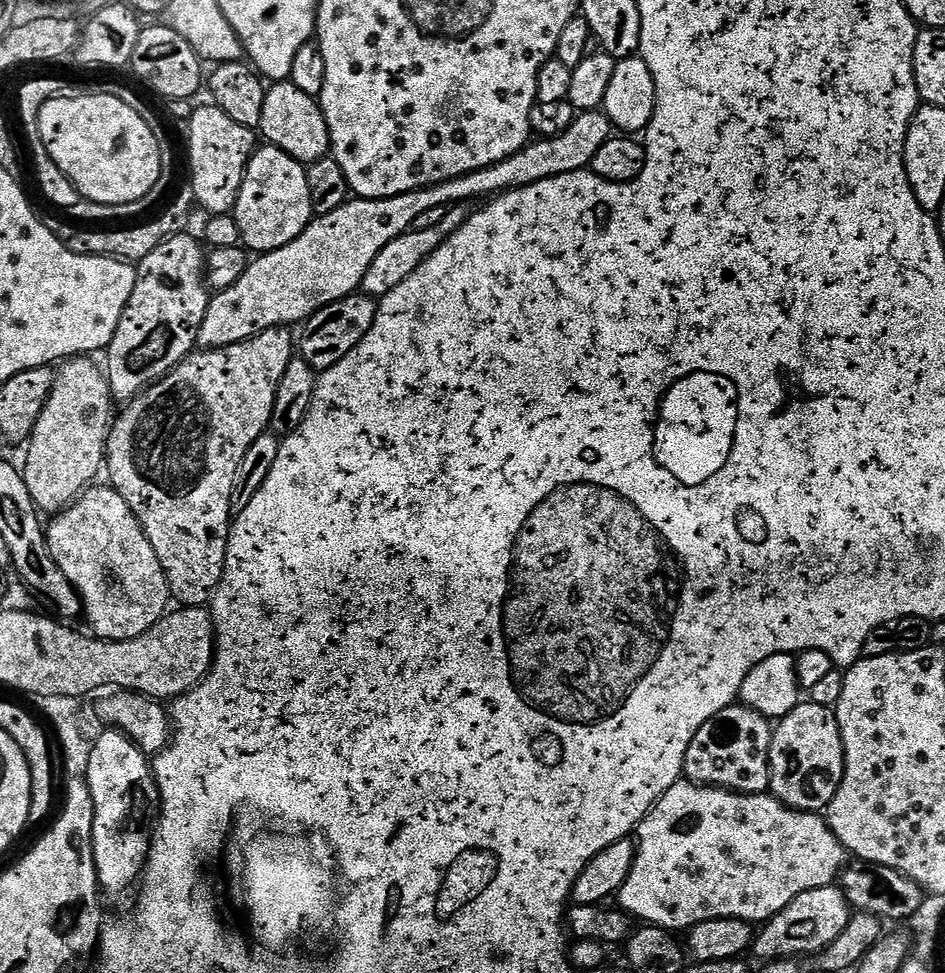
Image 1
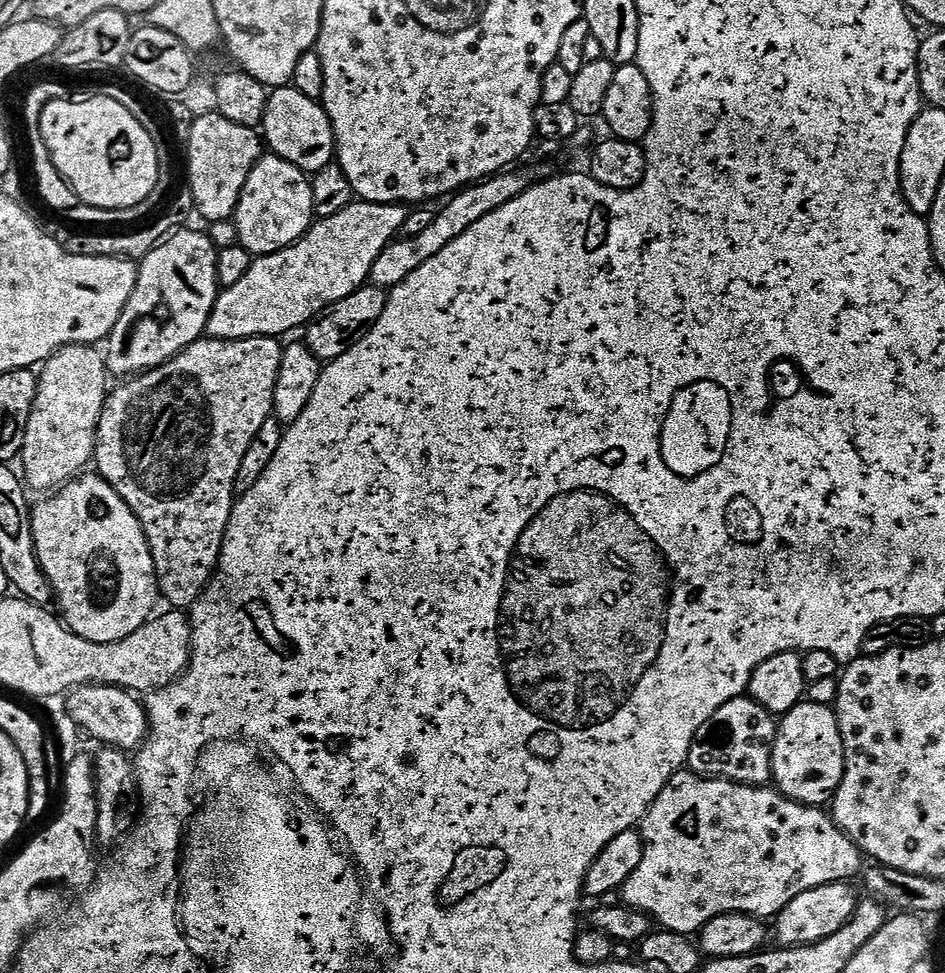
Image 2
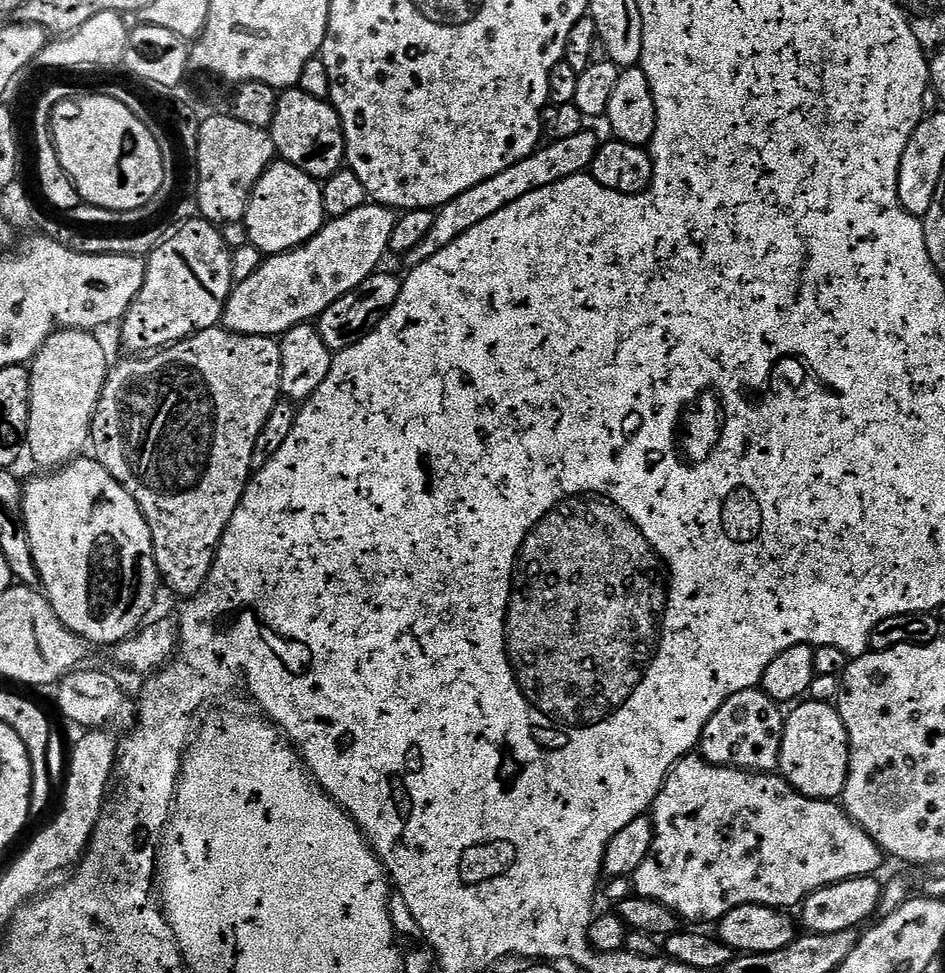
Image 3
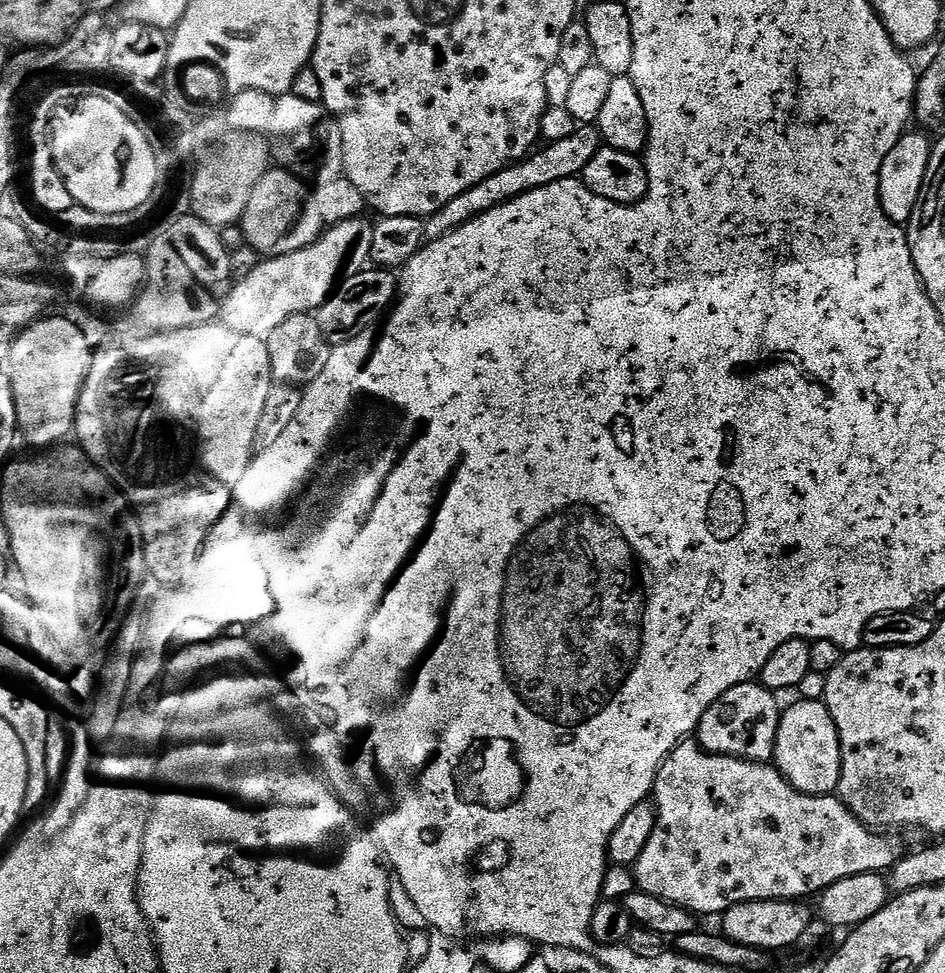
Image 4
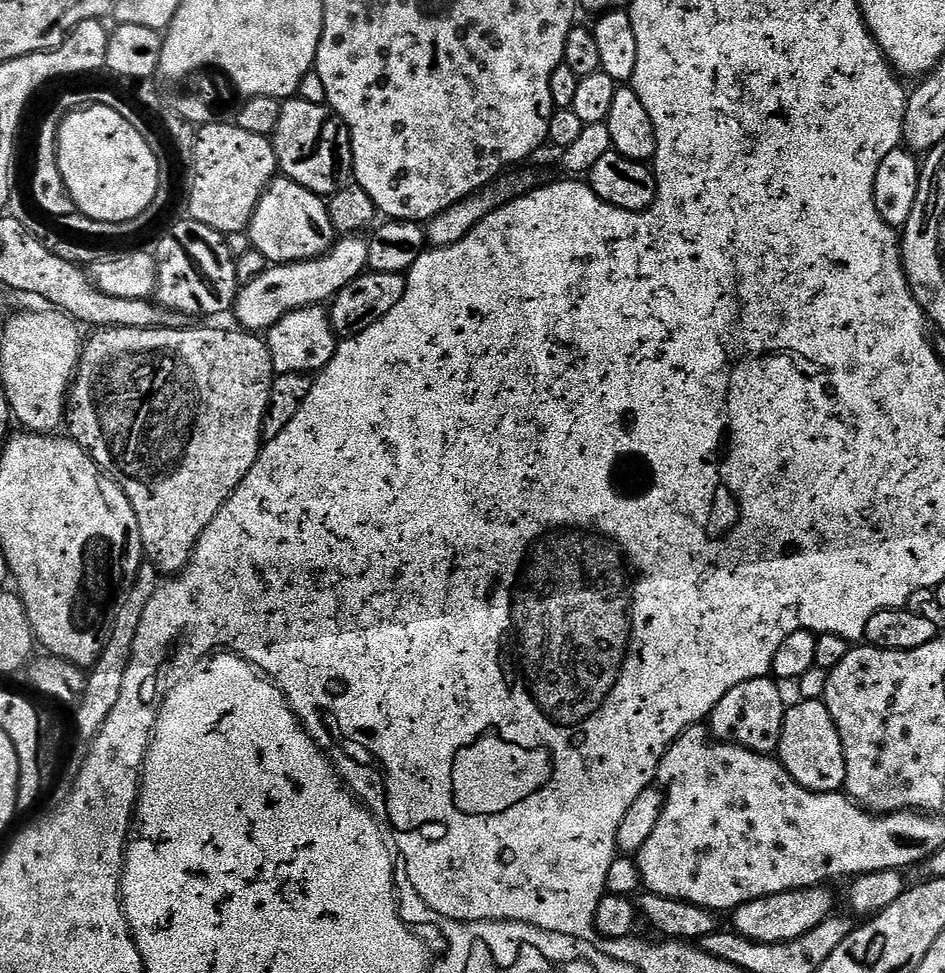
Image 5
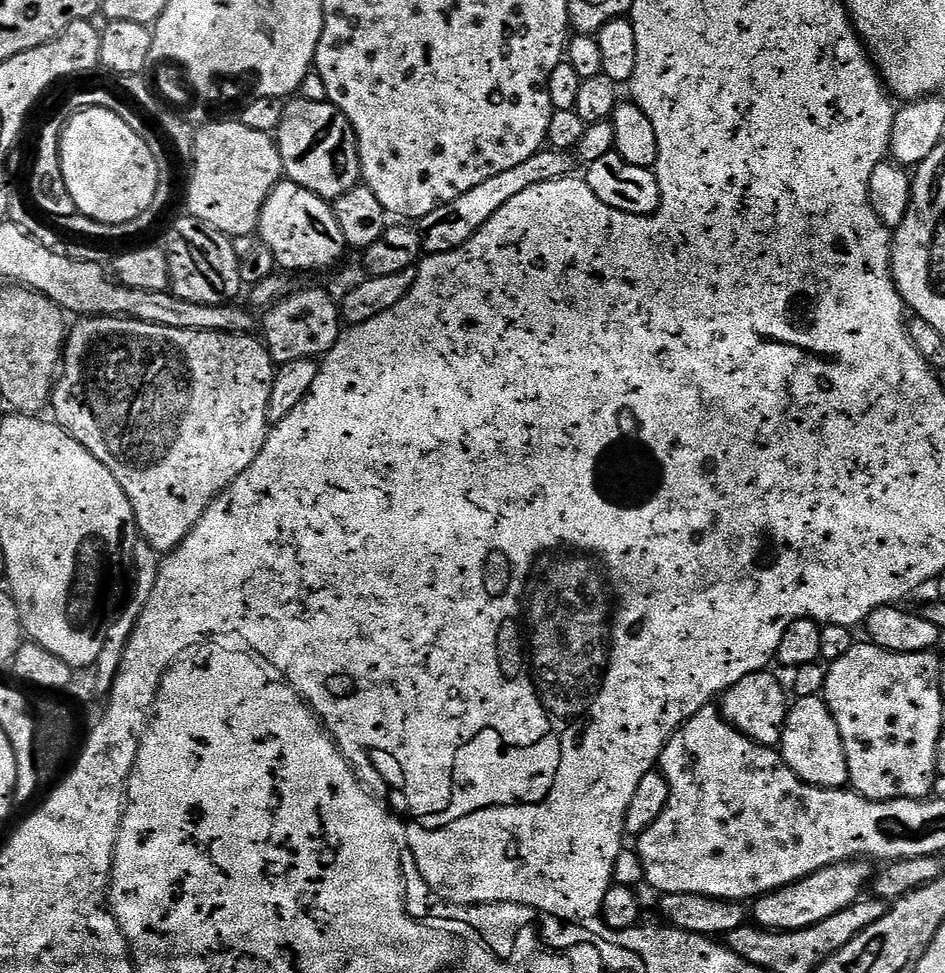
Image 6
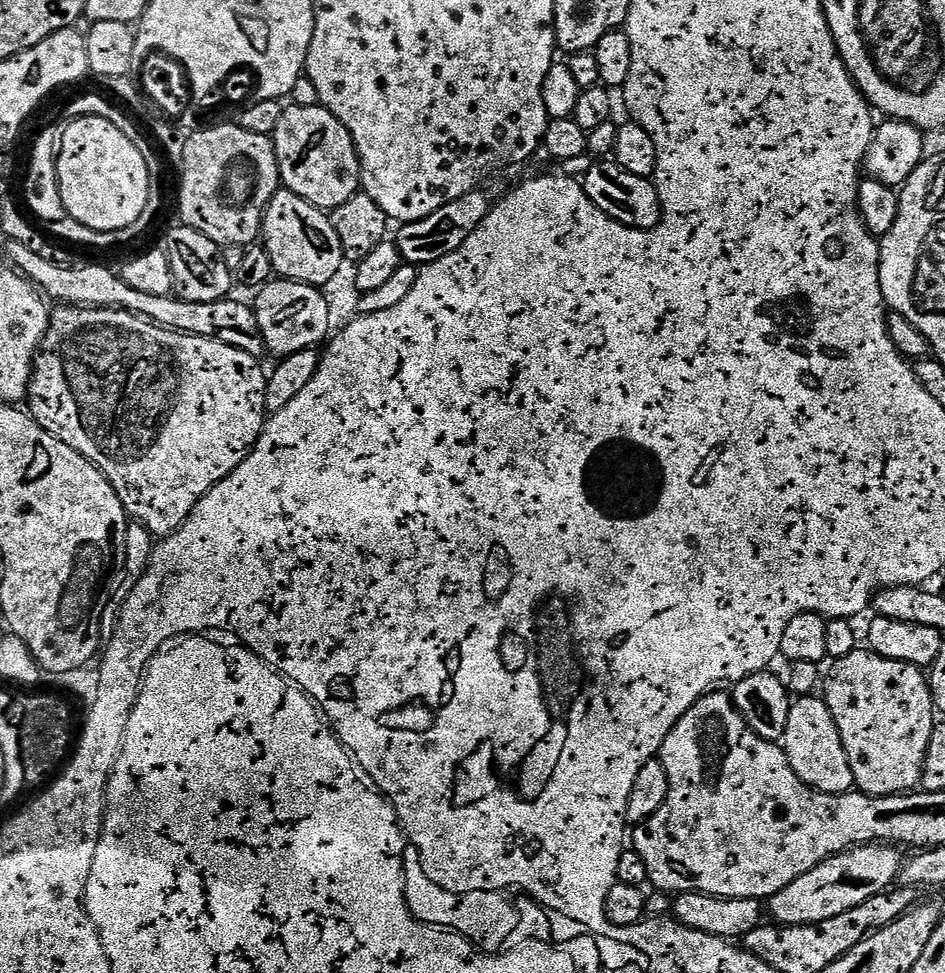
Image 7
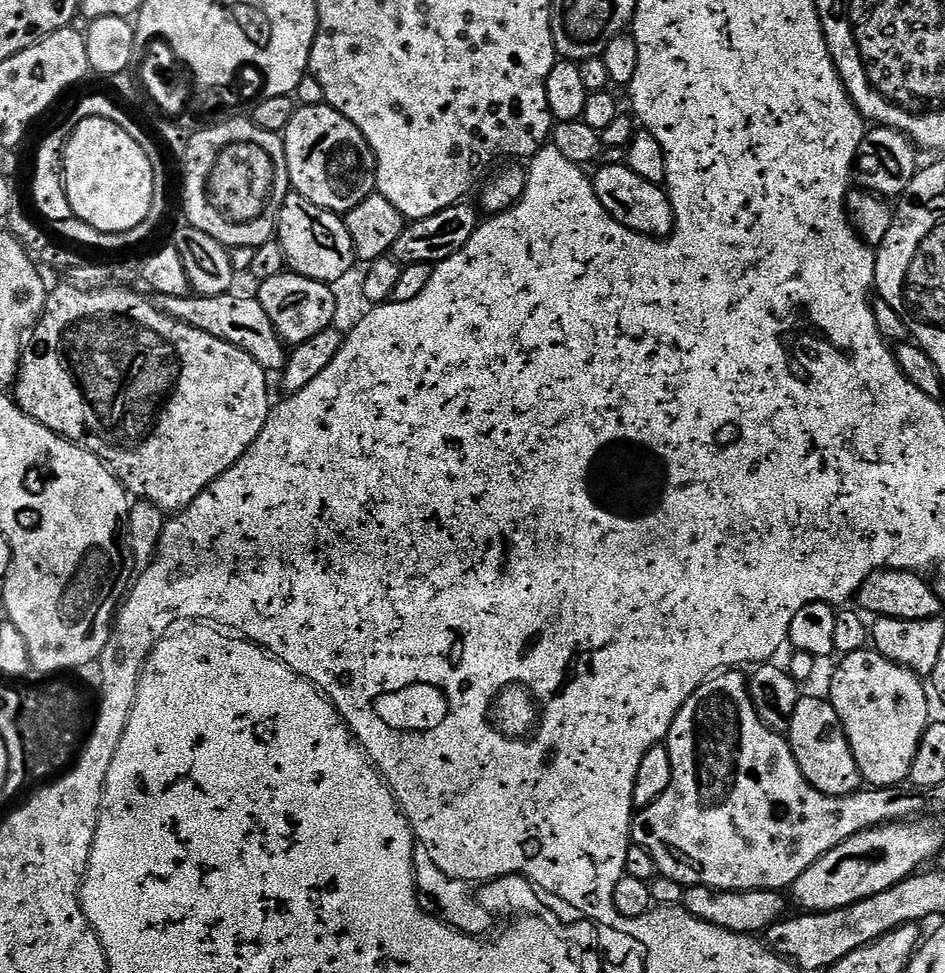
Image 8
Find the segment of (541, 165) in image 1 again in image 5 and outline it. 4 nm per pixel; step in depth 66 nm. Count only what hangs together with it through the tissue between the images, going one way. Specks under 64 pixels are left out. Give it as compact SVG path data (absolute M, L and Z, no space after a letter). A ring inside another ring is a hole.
M360 234L337 239L330 251L312 260L268 266L265 272L258 273L248 285L245 283L239 289L235 297L236 320L240 323L237 325L253 334L263 333L274 327L287 312L331 301L350 281L363 276L367 268L368 240Z

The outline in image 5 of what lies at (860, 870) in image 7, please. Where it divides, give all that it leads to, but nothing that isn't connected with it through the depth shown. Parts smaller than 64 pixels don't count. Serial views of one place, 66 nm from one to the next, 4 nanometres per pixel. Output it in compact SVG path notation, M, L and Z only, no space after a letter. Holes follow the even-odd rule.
M827 887L799 888L782 894L770 894L751 900L731 913L731 927L738 935L758 943L788 943L814 930L819 923L833 915L832 896Z

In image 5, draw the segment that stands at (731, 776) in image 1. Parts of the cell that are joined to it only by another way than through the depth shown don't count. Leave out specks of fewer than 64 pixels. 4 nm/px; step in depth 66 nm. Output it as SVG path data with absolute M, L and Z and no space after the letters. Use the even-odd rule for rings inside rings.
M759 676L734 686L734 690L730 690L726 698L722 698L718 706L714 706L710 717L711 735L726 744L748 748L751 752L775 753L780 747L786 711L784 696L779 687L781 685L768 676Z

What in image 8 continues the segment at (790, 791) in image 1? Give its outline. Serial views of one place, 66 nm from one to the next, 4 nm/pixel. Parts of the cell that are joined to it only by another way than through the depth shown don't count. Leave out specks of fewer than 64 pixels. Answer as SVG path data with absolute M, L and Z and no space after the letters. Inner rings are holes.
M801 695L798 706L794 706L794 718L788 727L786 739L802 774L819 792L825 792L828 796L851 796L852 793L861 791L862 777L854 762L854 754L850 750L844 727L840 725L840 719L832 701L823 695L820 696Z

